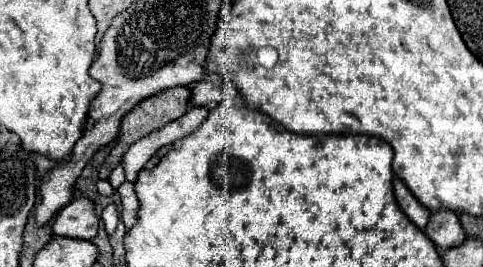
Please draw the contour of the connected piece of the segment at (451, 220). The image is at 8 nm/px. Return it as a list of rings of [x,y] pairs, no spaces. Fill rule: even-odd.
[[[437,210],[431,214],[431,222],[425,228],[425,234],[435,242],[439,250],[459,246],[467,236],[461,228],[459,216],[453,210]]]

